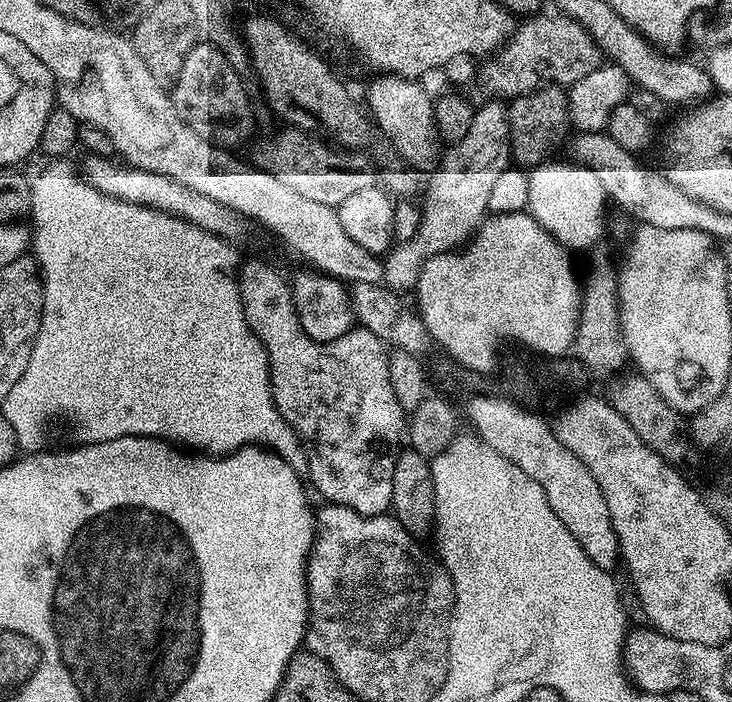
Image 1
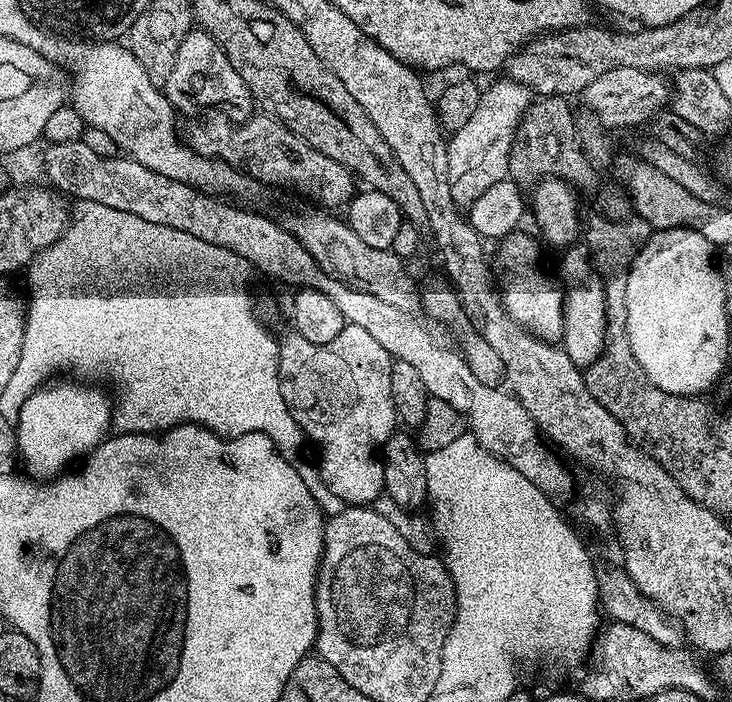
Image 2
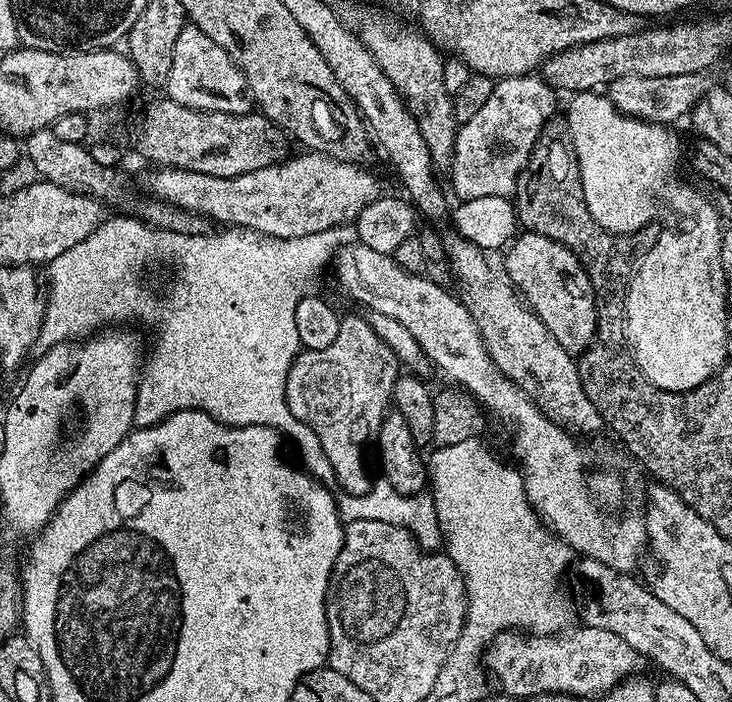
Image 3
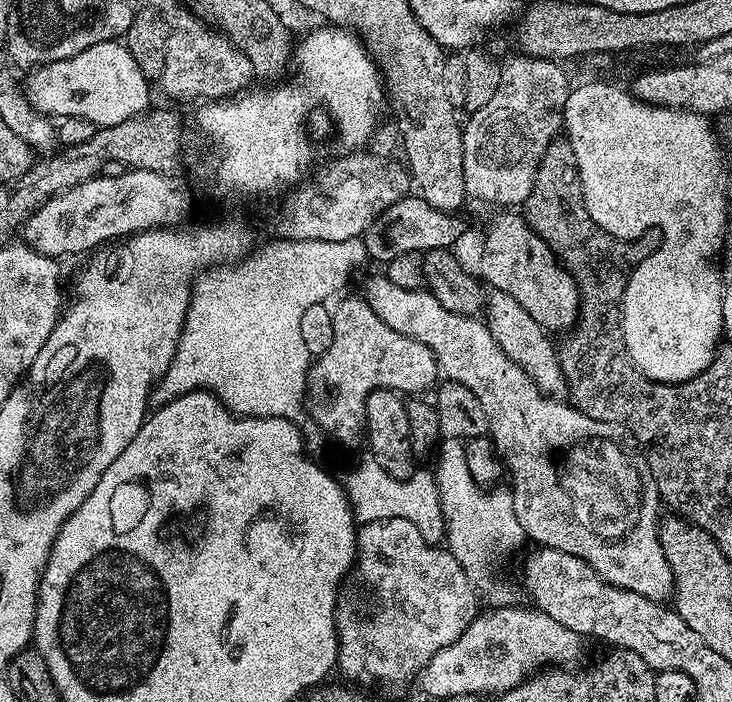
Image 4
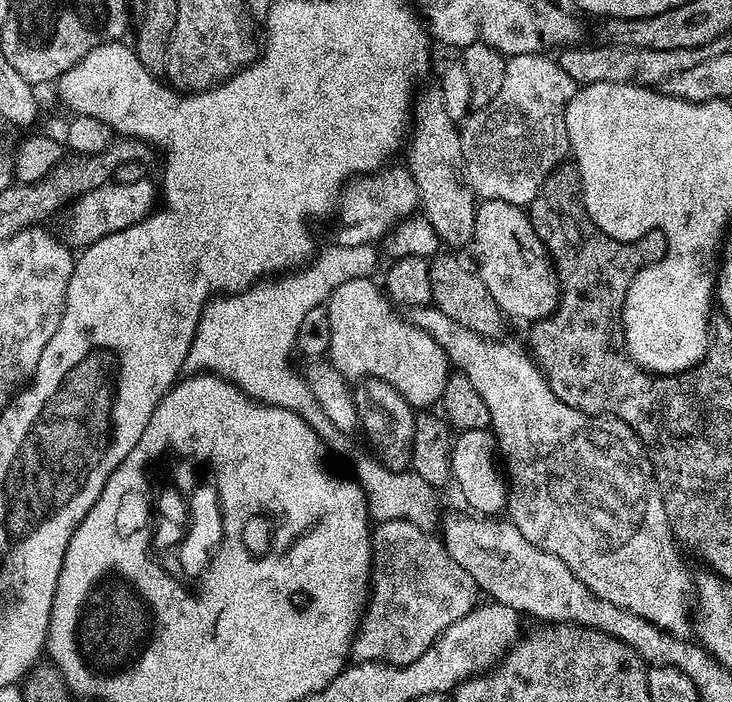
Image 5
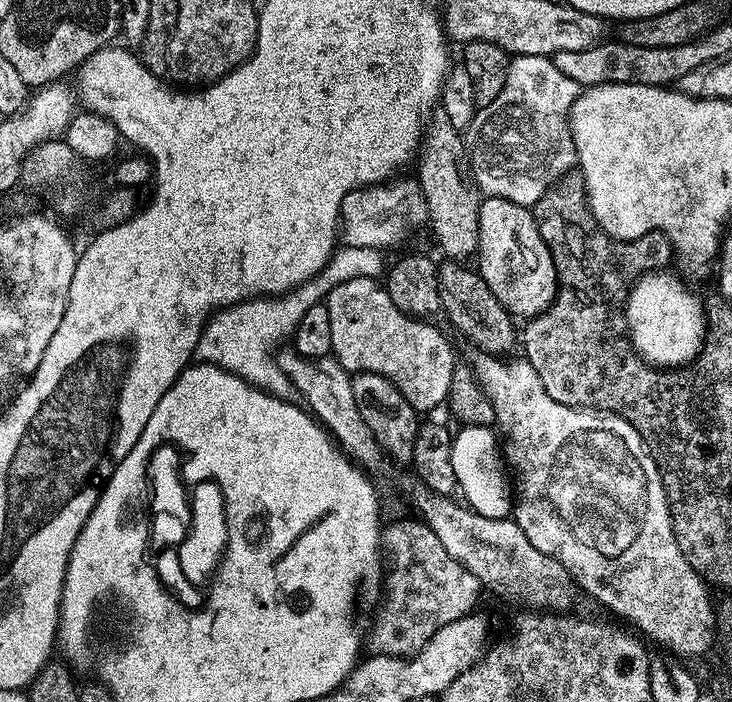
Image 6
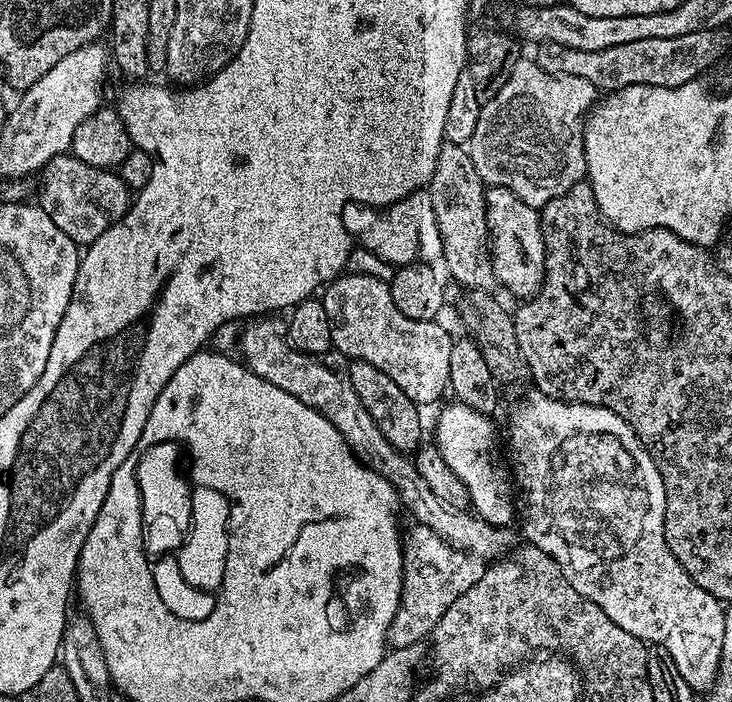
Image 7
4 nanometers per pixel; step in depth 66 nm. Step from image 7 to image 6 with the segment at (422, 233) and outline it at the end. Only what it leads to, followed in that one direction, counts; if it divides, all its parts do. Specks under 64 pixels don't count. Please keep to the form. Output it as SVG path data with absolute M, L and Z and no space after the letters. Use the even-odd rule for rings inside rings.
M419 179L399 180L353 189L342 198L344 244L389 250L388 248L396 248L399 244L406 243L420 227L428 224L428 207Z

